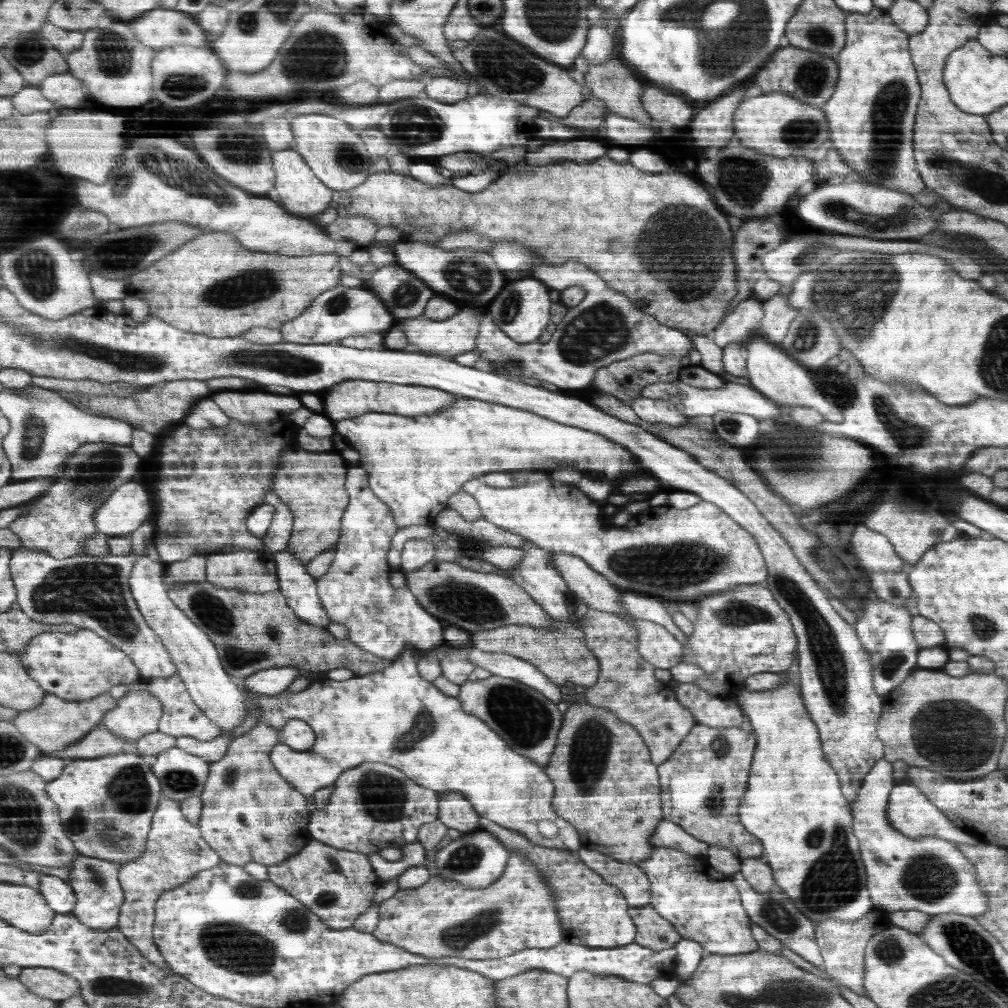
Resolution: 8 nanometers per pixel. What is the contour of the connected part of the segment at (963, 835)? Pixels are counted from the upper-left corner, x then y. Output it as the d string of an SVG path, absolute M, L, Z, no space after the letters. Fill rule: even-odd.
M899 781L894 784L893 791L890 792L887 812L890 824L893 824L897 830L900 830L902 834L906 834L910 838L936 836L954 843L964 843L970 846L976 846L982 842L978 836L968 834L956 826L930 802L929 798L926 798L926 795L922 795L920 790L905 781Z

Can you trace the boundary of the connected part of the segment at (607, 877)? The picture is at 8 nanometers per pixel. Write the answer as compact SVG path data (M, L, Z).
M581 845L576 854L586 865L601 874L606 883L624 892L630 907L646 906L652 900L652 884L645 871L636 863L620 862L584 845Z

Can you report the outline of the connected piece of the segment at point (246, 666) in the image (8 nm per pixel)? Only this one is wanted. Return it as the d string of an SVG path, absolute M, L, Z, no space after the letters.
M196 554L190 560L171 563L168 565L165 581L169 584L170 596L179 607L185 611L194 622L205 630L213 643L218 647L221 661L225 663L226 670L238 681L249 677L251 674L270 668L294 666L298 670L321 671L323 674L336 668L348 668L355 676L374 672L382 672L392 664L392 660L380 658L370 651L364 651L354 642L337 639L328 630L310 626L302 622L294 610L288 606L286 597L279 590L256 594L240 590L226 590L217 586L208 579L209 556Z

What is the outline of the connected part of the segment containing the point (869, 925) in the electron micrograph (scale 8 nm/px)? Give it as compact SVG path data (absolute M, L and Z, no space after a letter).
M878 907L870 910L870 913L856 922L840 922L838 918L826 918L826 920L819 921L815 926L817 943L821 949L822 958L824 958L822 969L852 992L860 996L866 994L865 950L874 936L886 932L886 929L892 924L889 912Z

